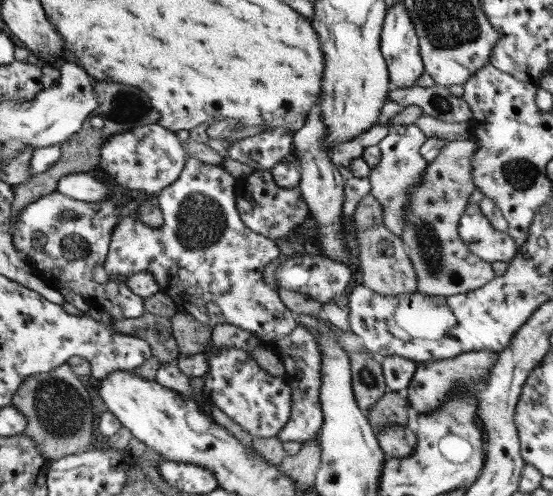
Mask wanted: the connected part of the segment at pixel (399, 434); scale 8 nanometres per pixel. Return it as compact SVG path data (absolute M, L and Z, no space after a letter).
M386 425L376 432L380 450L388 458L403 459L415 449L417 438L403 425Z

